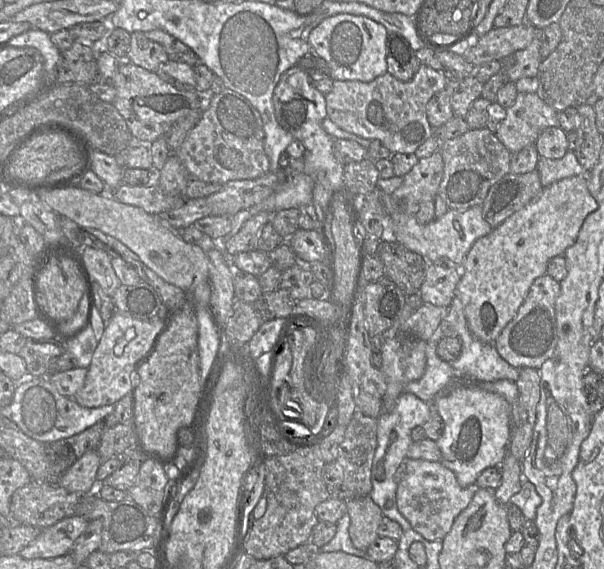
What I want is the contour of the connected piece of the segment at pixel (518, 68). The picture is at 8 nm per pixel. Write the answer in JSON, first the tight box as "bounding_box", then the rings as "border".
{"bounding_box":[501,28,543,83],"border":[[[535,28],[534,38],[531,44],[501,60],[502,69],[509,81],[516,83],[517,80],[526,77],[535,77],[542,63],[541,46],[543,42],[543,31]]]}

